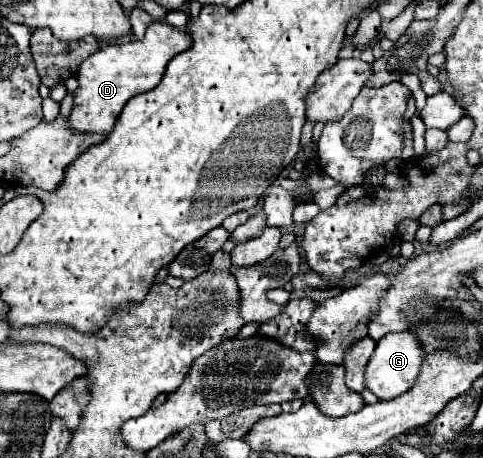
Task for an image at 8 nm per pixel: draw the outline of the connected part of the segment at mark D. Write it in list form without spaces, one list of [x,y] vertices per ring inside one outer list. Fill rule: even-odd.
[[[155,23],[147,27],[141,41],[129,41],[123,45],[105,45],[77,71],[79,87],[73,91],[73,109],[69,117],[69,127],[75,133],[109,133],[123,109],[123,105],[145,91],[151,91],[163,77],[167,63],[191,45],[191,37],[167,23]]]

